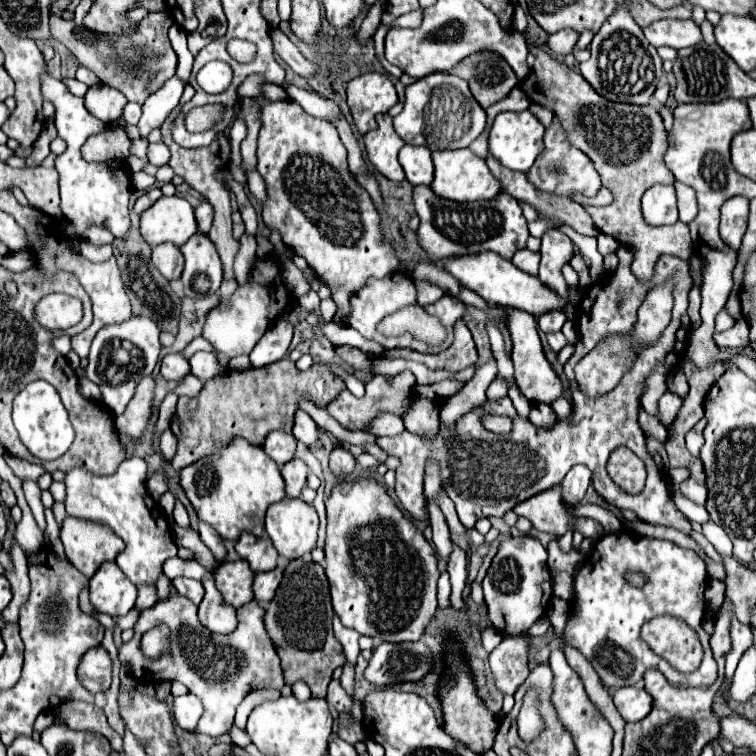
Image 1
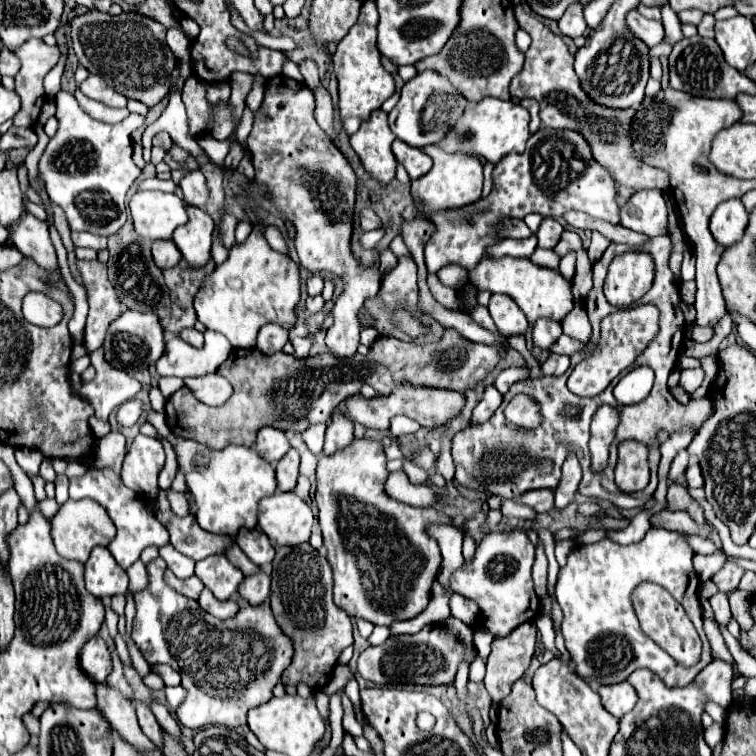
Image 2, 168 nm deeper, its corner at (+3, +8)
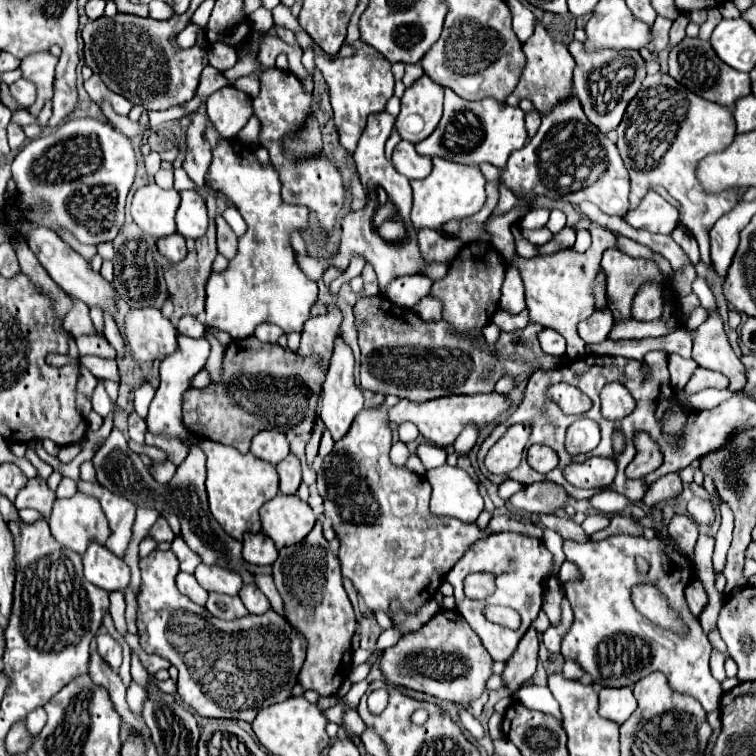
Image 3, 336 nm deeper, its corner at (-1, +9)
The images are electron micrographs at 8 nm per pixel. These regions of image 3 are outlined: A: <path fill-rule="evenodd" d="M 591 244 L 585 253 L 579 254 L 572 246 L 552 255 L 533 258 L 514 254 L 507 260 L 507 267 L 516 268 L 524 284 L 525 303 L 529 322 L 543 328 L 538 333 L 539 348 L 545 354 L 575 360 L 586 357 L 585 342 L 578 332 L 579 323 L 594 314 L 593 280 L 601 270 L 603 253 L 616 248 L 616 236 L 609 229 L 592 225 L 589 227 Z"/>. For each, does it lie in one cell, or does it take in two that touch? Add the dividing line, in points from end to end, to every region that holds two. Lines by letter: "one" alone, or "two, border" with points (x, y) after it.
A: two, border (543, 328), (553, 328), (564, 339), (566, 342), (566, 356)

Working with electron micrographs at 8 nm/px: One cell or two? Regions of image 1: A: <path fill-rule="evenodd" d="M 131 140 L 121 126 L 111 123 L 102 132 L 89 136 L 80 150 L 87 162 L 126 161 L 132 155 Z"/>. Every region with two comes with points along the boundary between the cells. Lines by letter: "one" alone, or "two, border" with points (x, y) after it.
A: one

